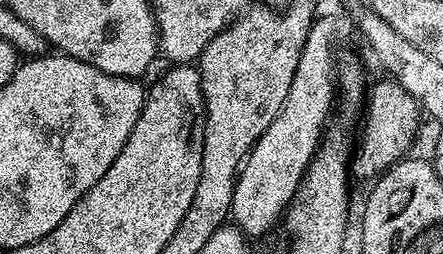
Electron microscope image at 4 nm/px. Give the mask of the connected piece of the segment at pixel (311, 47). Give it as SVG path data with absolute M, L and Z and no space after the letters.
M319 16L313 27L308 31L308 39L300 51L300 63L296 63L296 75L292 75L292 87L288 87L288 99L284 99L284 107L280 107L280 115L268 123L268 131L260 135L260 139L250 148L250 154L238 170L238 182L232 191L230 217L233 224L241 228L247 238L262 237L269 231L270 225L279 224L288 206L298 196L298 187L302 184L302 176L310 166L310 160L318 151L318 146L327 128L326 116L332 113L336 101L336 53L334 45L338 45L352 33L352 21L349 16Z

